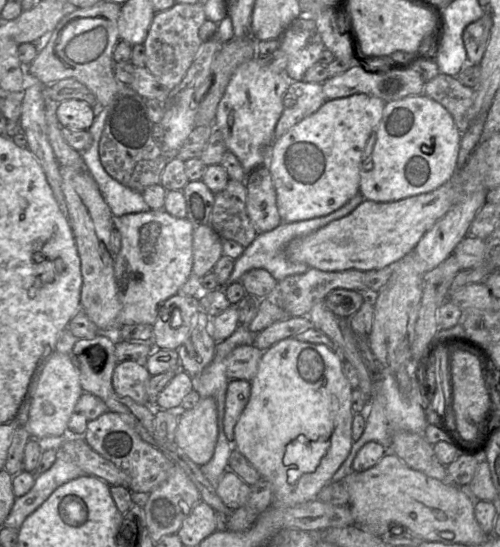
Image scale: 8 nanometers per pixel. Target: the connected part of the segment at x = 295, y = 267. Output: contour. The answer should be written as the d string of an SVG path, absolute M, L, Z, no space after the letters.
M358 193L352 199L350 199L345 205L343 205L342 207L340 207L339 209L335 210L334 212L328 215L292 223L282 222L279 226L277 226L275 229L271 231L257 234L252 243L245 248L241 256L234 260L235 264L233 271L230 274L225 285L223 287L218 288L224 288L227 285L239 282L242 275L250 271L251 269L257 269L257 268L265 269L276 279L277 282L283 280L284 278L290 275L306 272L309 269L309 266L307 266L304 263L293 262L289 260L289 258L287 257L286 246L288 245L288 243L297 237L305 236L312 232L315 232L316 230L326 226L330 222L348 215L363 200L365 200L363 196L360 193Z

